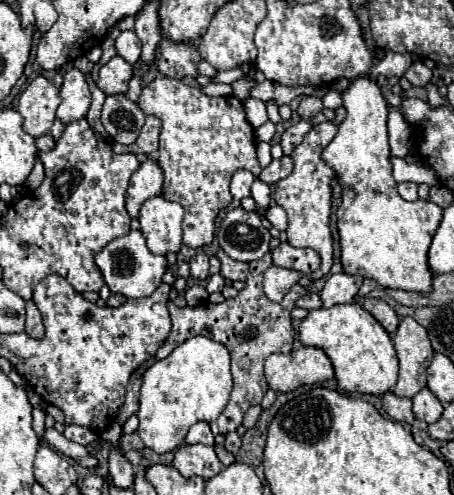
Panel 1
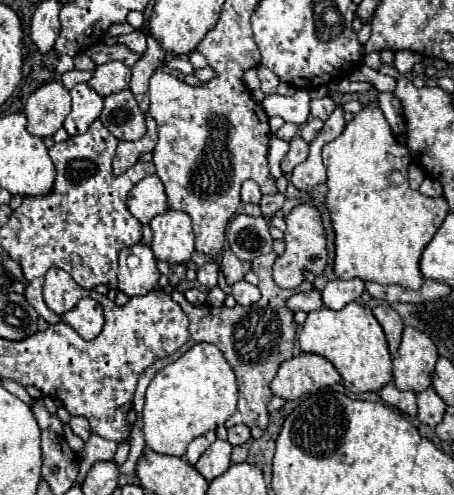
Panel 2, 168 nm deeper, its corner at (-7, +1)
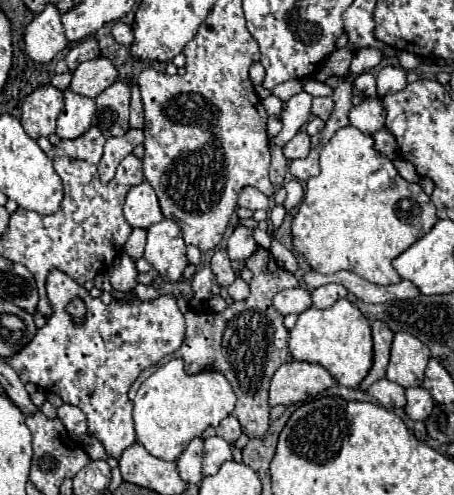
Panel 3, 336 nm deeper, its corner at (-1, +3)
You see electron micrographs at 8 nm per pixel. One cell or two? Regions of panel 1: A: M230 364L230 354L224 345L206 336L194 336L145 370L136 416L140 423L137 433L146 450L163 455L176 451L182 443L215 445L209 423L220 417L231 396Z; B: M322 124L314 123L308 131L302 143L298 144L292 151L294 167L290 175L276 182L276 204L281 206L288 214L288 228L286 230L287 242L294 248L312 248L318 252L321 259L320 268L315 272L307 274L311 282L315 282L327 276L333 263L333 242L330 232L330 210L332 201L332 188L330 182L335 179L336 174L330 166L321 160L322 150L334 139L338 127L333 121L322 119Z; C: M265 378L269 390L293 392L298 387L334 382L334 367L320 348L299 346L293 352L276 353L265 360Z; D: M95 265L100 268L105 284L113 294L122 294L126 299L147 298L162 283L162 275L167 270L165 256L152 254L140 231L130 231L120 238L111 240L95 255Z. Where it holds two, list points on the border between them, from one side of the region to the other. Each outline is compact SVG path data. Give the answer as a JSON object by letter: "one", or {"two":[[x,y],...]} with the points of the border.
{"A":{"two":[[208,423],[206,421],[196,421],[187,430],[184,438],[185,442]]},"B":"one","C":"one","D":"one"}

